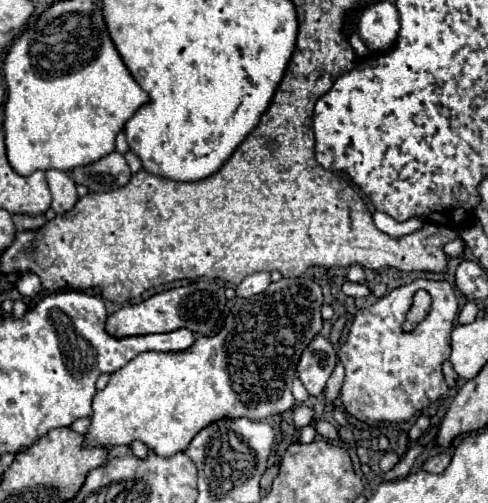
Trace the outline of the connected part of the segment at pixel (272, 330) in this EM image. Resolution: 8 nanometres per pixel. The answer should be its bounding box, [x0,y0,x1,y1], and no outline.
[82,278,322,458]

